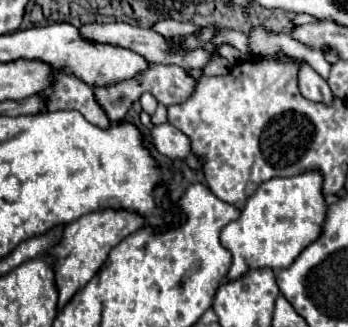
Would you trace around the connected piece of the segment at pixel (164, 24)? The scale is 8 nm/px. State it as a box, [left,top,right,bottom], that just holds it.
[153,20,203,36]

